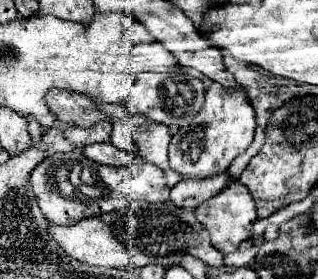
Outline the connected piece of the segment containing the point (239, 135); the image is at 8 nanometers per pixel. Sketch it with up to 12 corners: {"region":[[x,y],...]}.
{"region":[[212,83],[170,141],[184,179],[220,175],[254,139],[246,93]]}

